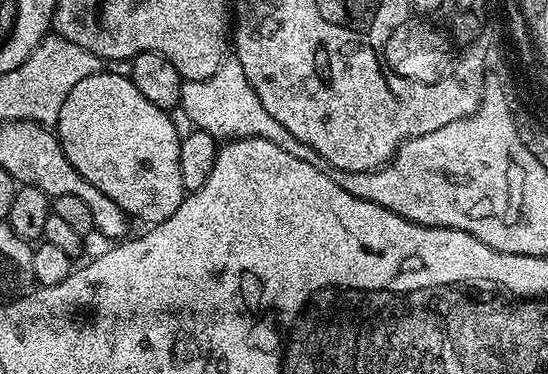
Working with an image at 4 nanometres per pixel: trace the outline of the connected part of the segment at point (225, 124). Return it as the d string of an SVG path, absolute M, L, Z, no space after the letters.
M228 58L208 80L188 80L183 85L183 98L181 101L181 112L184 112L192 120L194 127L201 132L208 132L209 135L226 142L244 136L256 136L265 138L302 160L314 161L317 154L308 144L302 144L265 106L261 106L261 98L253 90L249 78L245 76L245 70L241 70L238 60Z

